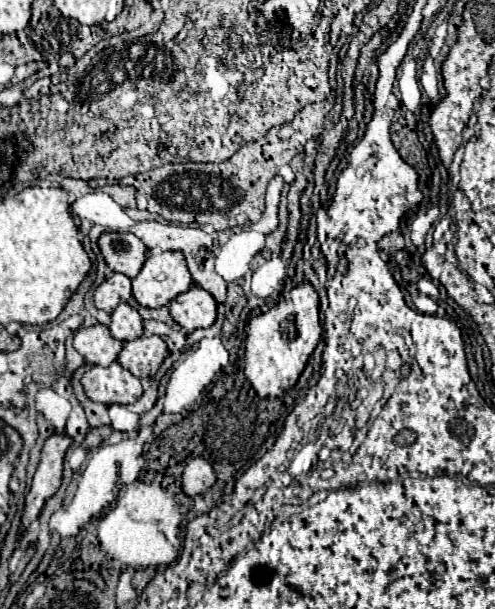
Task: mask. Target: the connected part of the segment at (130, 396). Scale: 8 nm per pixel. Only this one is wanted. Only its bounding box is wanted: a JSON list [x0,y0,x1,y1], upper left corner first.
[82,361,142,405]

